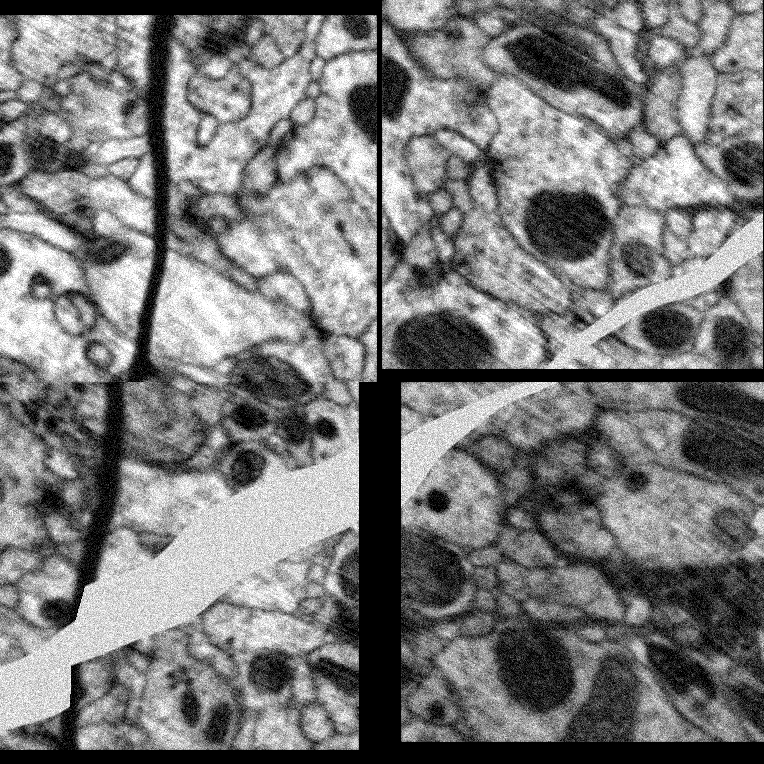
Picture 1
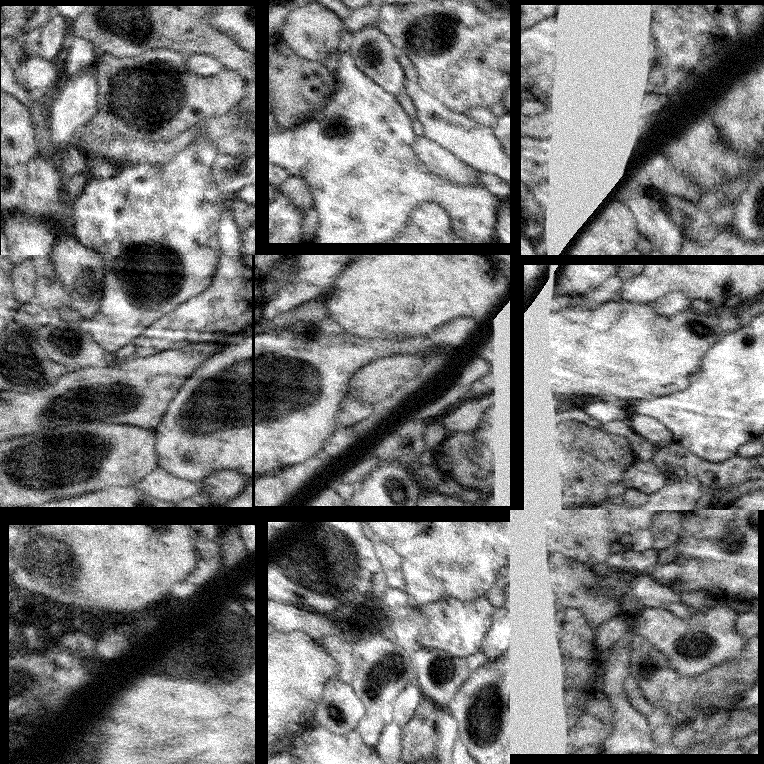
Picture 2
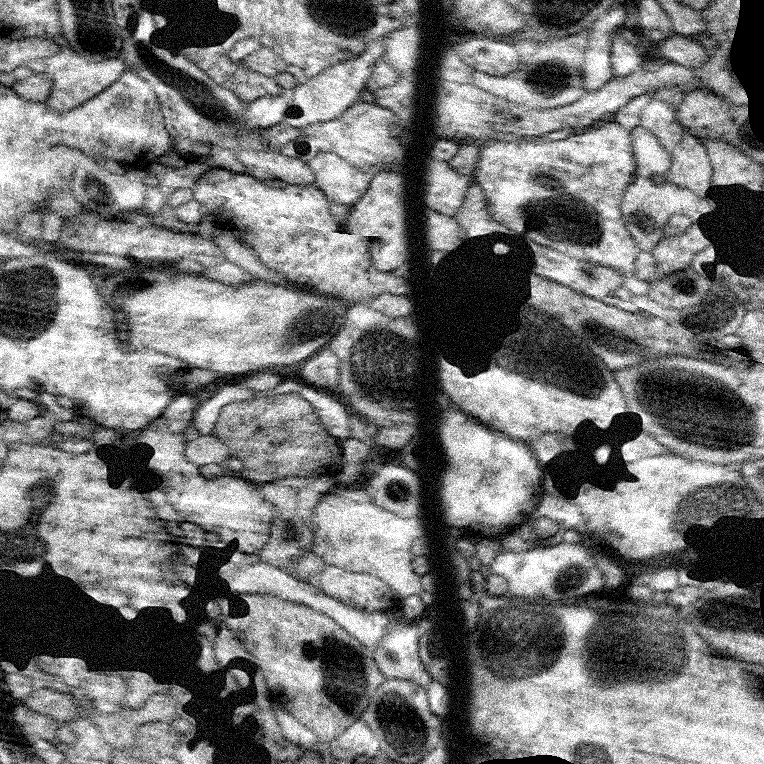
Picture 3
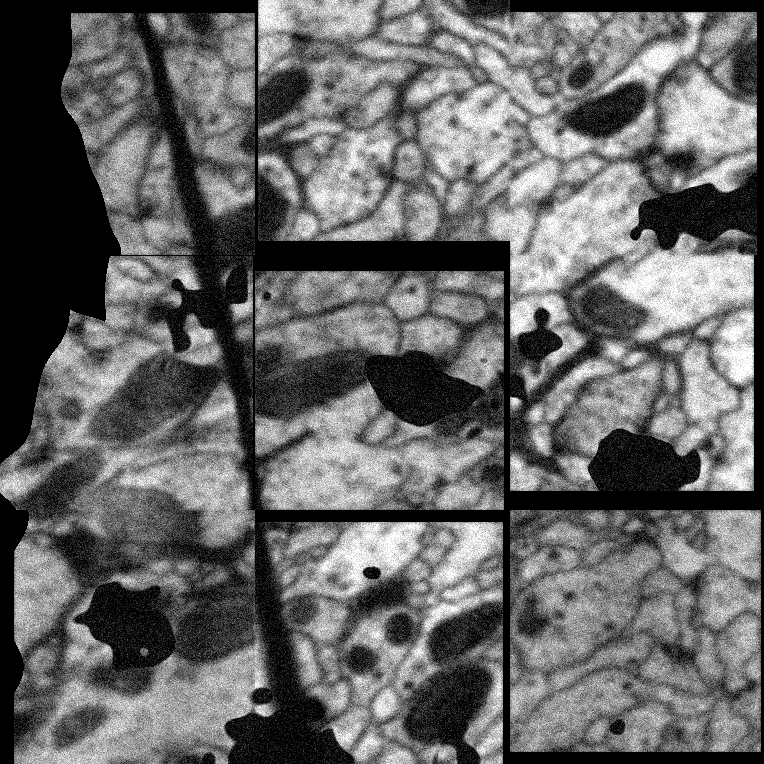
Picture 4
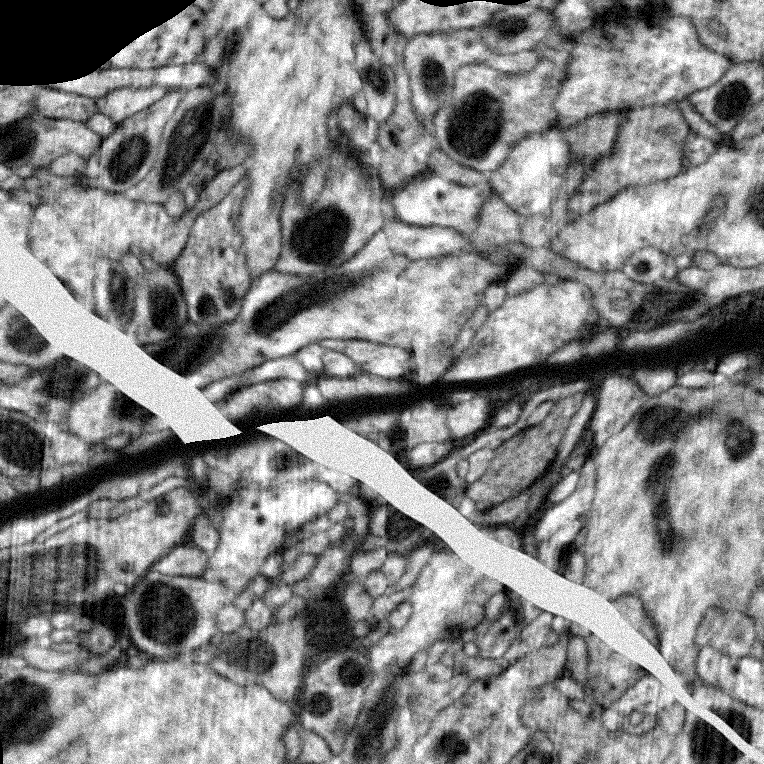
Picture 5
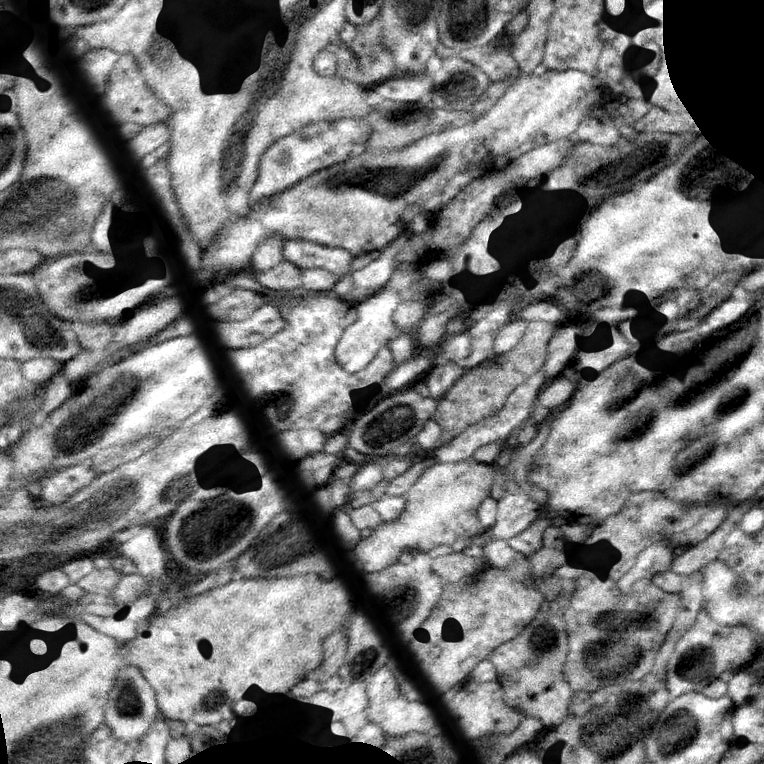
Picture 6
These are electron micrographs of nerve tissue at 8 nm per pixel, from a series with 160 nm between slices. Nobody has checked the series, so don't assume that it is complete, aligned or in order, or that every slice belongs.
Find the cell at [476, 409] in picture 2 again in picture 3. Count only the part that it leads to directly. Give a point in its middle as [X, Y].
[335, 415]

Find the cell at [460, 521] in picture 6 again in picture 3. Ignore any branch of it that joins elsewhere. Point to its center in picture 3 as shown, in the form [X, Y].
[352, 534]

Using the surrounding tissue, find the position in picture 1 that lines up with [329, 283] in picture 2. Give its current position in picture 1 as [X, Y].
[403, 236]

